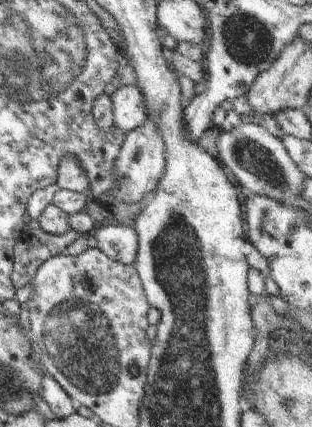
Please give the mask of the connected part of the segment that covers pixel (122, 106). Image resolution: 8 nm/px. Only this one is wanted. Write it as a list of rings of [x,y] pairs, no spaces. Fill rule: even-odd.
[[[136,84],[121,85],[110,97],[114,108],[115,127],[128,133],[145,122],[145,97]]]

